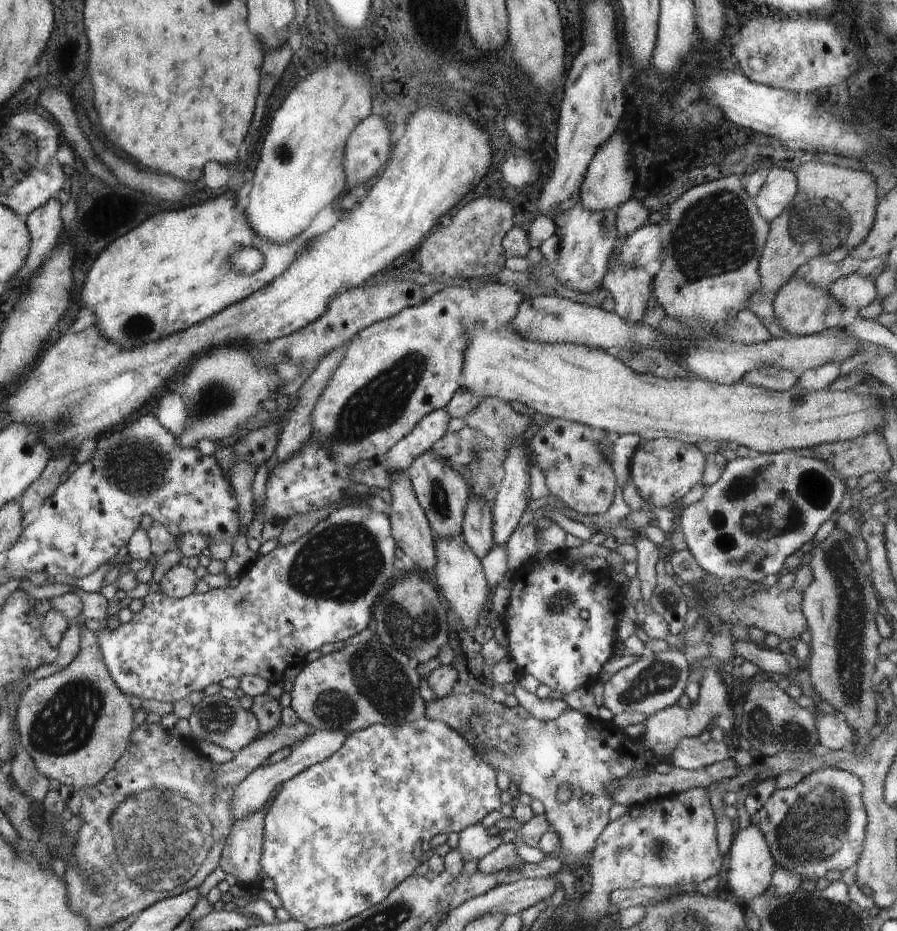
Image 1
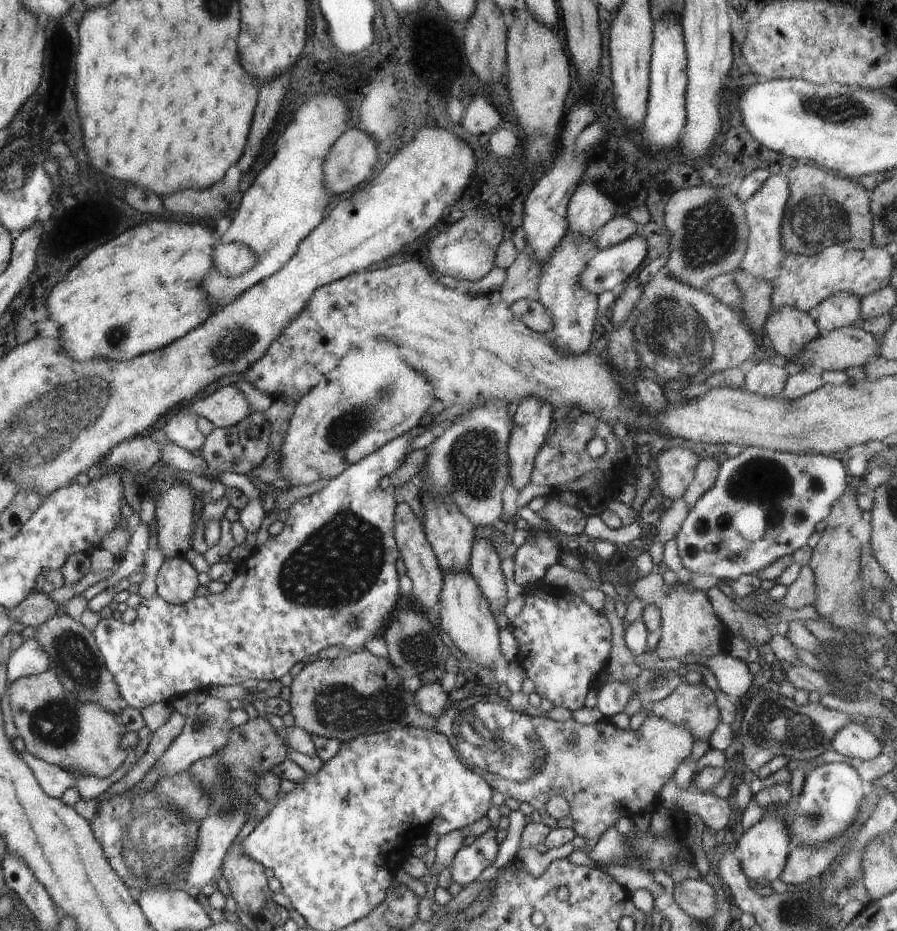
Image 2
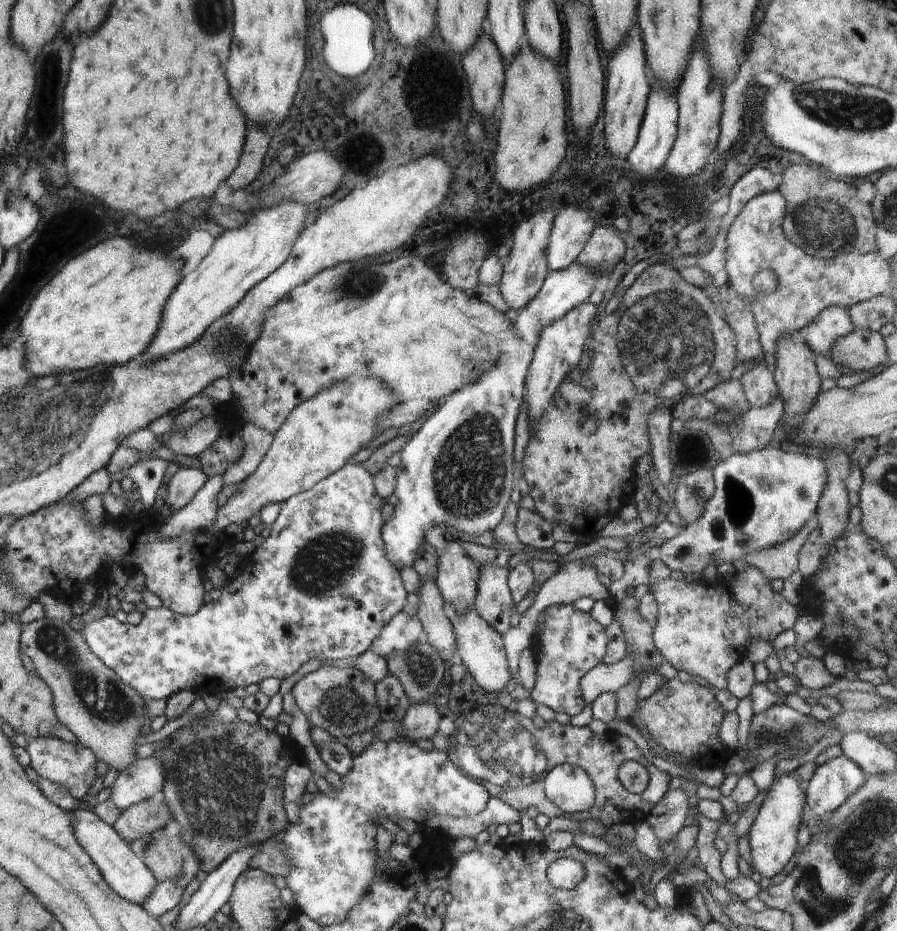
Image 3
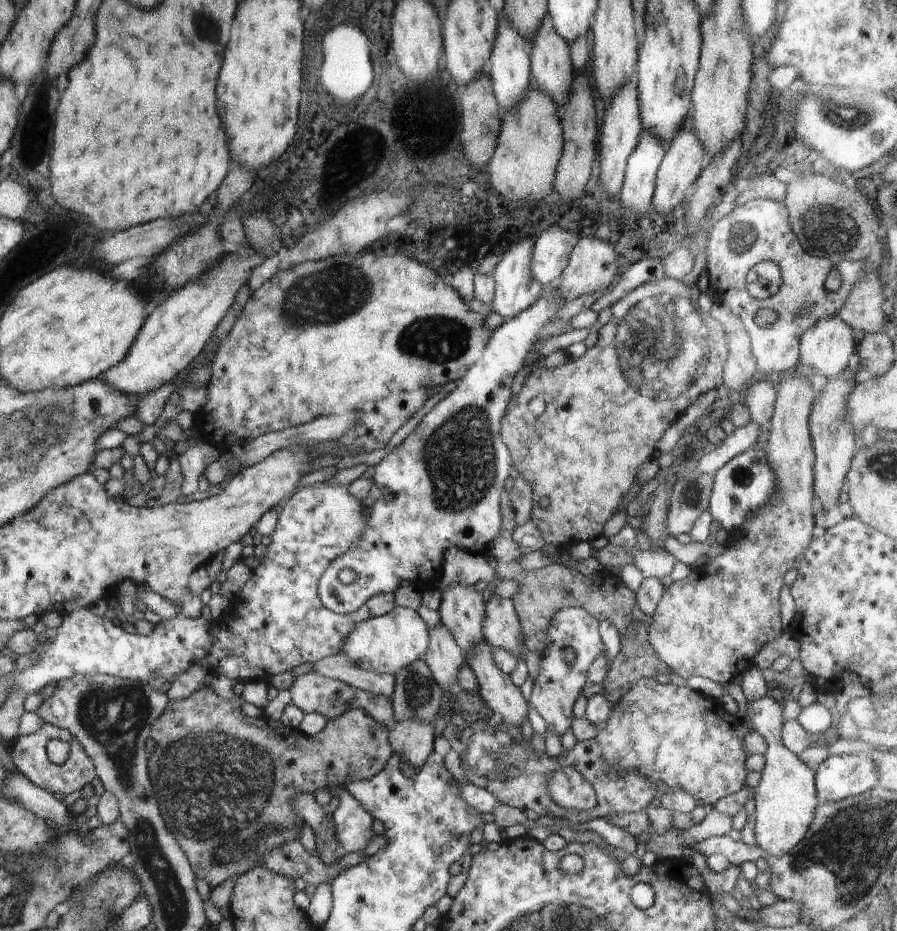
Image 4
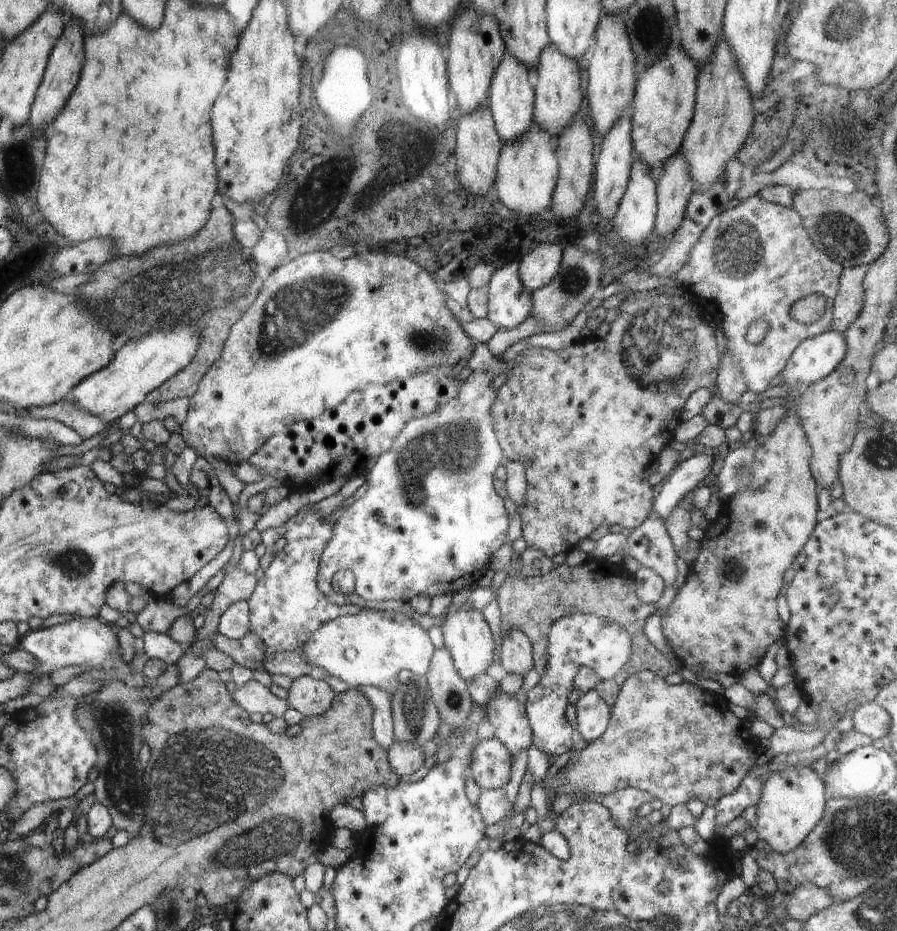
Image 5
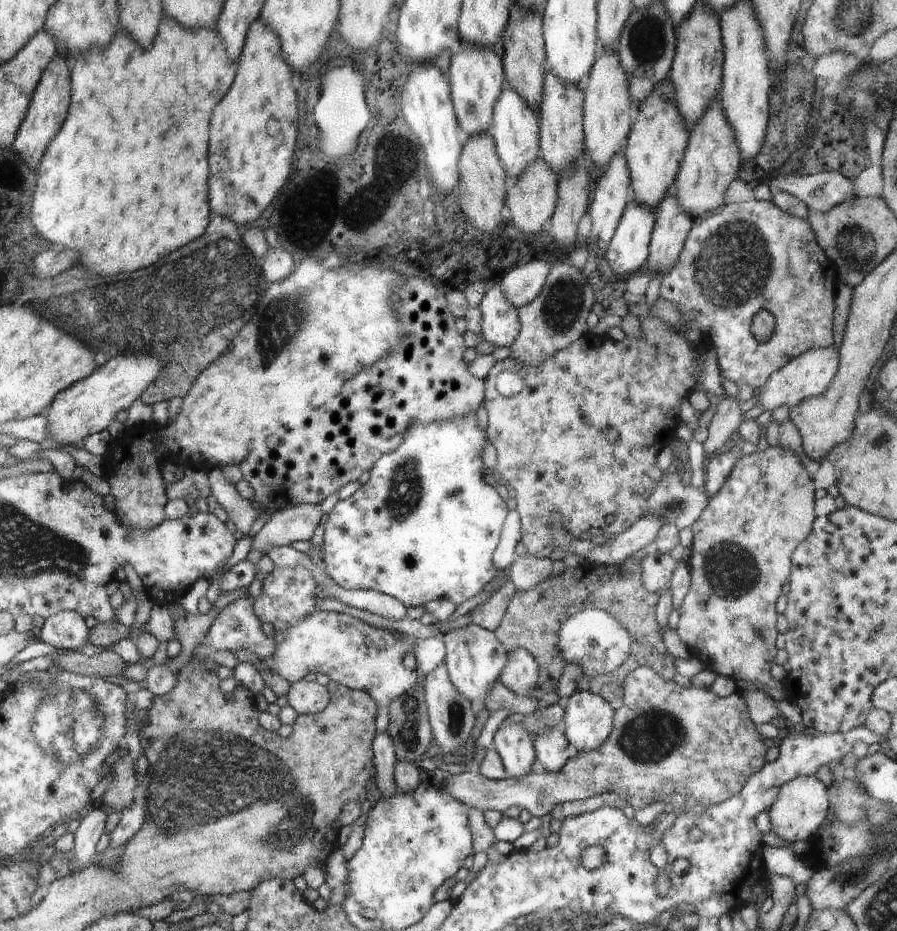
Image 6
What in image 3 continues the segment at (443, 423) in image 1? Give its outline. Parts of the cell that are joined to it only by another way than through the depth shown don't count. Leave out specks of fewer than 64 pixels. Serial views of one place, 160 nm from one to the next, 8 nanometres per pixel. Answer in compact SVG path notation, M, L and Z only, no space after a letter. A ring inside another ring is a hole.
M346 463L342 468L333 472L330 476L317 482L312 488L300 494L291 496L281 505L280 514L271 524L270 536L264 539L251 553L250 574L230 574L227 585L221 589L221 598L217 601L204 603L197 613L183 615L174 613L171 608L164 606L146 609L143 619L137 625L120 623L116 617L108 616L88 621L83 625L80 632L84 635L91 651L109 669L114 670L125 682L127 682L144 700L167 700L173 694L181 690L191 690L197 693L218 693L219 695L234 690L239 686L246 688L250 684L259 684L264 678L274 677L283 680L292 676L294 672L306 664L312 658L324 660L344 660L344 658L356 658L363 652L370 650L373 640L380 634L385 624L395 615L402 611L407 601L407 592L404 589L399 570L388 560L383 543L382 527L384 521L380 517L380 509L385 503L374 486L374 477L366 470L362 463Z

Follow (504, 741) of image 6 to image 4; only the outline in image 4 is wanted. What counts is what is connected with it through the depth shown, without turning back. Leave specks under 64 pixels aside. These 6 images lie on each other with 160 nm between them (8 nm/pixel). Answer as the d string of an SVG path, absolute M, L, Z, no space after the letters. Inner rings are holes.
M480 641L469 654L465 664L468 665L476 675L479 693L484 702L491 708L492 714L497 719L497 724L505 728L506 724L521 726L522 721L528 714L526 700L522 696L522 691L510 679L510 674L504 673L492 657L492 646L486 641Z

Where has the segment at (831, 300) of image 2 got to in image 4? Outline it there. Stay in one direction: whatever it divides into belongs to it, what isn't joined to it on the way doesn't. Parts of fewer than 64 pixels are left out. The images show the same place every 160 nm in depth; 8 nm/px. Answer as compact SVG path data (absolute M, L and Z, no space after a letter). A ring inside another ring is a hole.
M838 314L836 316L820 319L812 328L806 329L801 336L799 342L799 366L809 371L816 368L815 372L817 372L817 374L824 375L828 379L835 379L854 364L856 355L855 348L857 347L856 338L857 336L854 335L853 330L838 316Z

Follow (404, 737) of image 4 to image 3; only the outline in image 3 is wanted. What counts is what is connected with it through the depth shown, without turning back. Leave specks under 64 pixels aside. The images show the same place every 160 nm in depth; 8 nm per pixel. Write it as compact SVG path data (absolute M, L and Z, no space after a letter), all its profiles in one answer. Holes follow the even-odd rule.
M433 700L409 705L403 716L402 724L405 730L405 739L409 742L414 739L428 739L438 730L441 716Z

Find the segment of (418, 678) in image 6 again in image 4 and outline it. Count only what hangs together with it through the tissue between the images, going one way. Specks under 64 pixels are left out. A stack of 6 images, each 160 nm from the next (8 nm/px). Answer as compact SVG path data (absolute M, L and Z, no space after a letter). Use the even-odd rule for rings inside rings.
M395 606L385 615L359 622L345 641L345 652L359 667L379 673L395 674L397 670L412 664L418 654L428 648L426 623L418 611Z

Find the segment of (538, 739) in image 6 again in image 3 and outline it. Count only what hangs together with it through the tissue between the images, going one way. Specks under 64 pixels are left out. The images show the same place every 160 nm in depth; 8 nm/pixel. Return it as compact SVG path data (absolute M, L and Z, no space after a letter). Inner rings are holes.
M552 604L546 607L537 620L535 645L539 647L535 685L530 691L531 699L544 704L555 712L566 712L568 716L582 715L586 702L581 689L581 678L592 667L602 662L607 651L605 628L590 612L569 604Z

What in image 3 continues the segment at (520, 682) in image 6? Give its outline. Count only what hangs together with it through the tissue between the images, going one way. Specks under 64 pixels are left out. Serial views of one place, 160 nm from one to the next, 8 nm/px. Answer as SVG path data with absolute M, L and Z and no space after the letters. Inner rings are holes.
M495 562L480 565L473 600L478 614L501 635L510 628L510 616L515 604L508 577L509 567L500 567Z

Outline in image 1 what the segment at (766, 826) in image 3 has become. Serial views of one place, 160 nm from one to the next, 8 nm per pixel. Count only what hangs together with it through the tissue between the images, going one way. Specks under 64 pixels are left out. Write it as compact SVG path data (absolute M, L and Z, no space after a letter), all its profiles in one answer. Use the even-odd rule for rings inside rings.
M750 824L744 830L738 830L729 852L730 861L725 863L723 875L724 888L733 891L741 902L746 904L750 900L754 900L756 896L767 892L771 878L778 866L772 858L772 852L770 852L770 846L768 846L764 834L760 832L756 824Z

